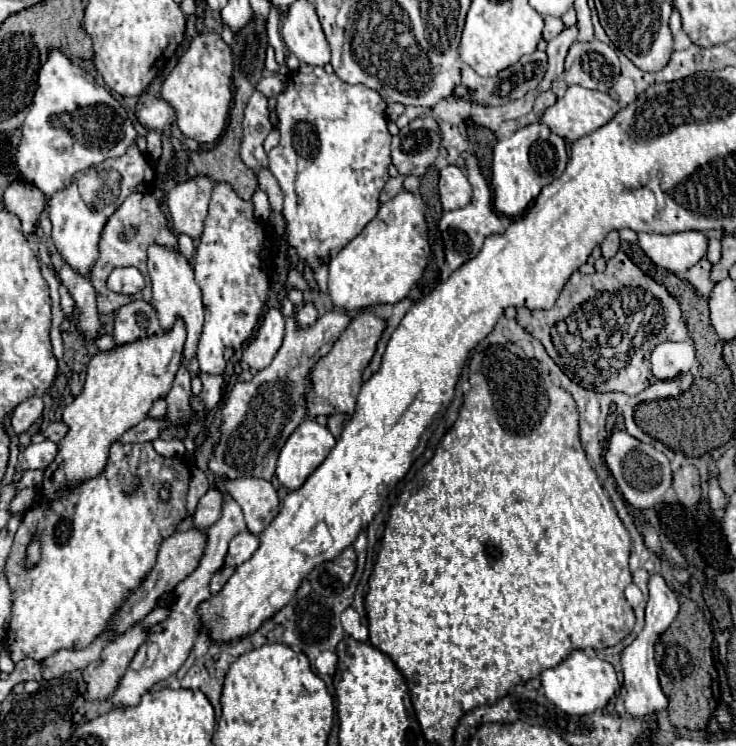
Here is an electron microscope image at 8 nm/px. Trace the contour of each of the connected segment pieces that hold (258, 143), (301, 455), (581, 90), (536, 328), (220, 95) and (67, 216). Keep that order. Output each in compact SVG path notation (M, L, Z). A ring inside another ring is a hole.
M255 91L245 107L245 119L243 119L243 143L241 143L241 159L243 163L259 171L267 167L267 155L263 151L263 141L273 129L269 119L269 105L267 97L259 91Z
M313 419L301 423L287 443L283 445L277 459L277 479L289 491L299 489L305 479L323 463L335 445L335 437L323 425Z
M575 85L575 87L569 87L569 91L561 99L557 99L557 103L553 107L547 107L539 121L543 125L547 125L555 135L559 135L565 141L573 143L575 139L579 139L583 135L589 135L595 129L599 129L605 123L609 123L617 111L619 111L617 101L613 101L607 93L601 93L601 91L593 91L593 89L585 89L585 87Z
M617 251L613 259L607 261L607 269L603 273L585 275L575 271L571 279L565 283L557 303L547 311L529 311L525 307L517 309L517 323L531 333L537 341L543 343L549 357L561 367L561 371L573 379L577 385L607 393L607 391L623 391L627 395L641 393L651 383L649 373L649 353L663 341L685 341L687 327L681 319L681 309L675 297L663 285L657 285L649 275L645 275L623 251Z
M213 31L199 33L189 49L181 55L175 69L161 85L161 97L175 109L175 119L185 137L199 141L201 145L215 143L227 123L231 107L231 71L233 55L223 39Z
M131 145L127 153L117 159L107 159L89 171L77 173L69 187L57 191L49 199L49 219L53 223L51 237L61 257L77 273L89 275L99 255L99 237L103 231L101 223L107 223L107 219L131 193L153 191L153 183L155 183L155 171L149 165L147 157L137 149L137 145Z

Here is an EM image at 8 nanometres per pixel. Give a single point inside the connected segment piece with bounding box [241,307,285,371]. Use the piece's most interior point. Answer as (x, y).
(257, 353)

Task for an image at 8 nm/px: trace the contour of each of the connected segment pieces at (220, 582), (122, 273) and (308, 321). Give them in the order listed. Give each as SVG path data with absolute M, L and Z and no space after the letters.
M224 566L214 573L209 583L210 592L212 594L218 593L228 581L229 577L233 575L234 571L235 569L233 567Z
M125 267L125 269L113 269L111 271L107 287L115 293L135 295L145 287L145 281L143 281L143 275L135 267Z
M305 303L295 311L295 321L299 327L311 327L317 321L317 317L319 317L319 313L313 307L313 303Z

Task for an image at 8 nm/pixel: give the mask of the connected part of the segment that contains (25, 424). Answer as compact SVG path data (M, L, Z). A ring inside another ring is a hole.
M31 397L27 401L23 401L21 405L15 407L13 415L11 415L11 427L17 435L25 433L43 413L43 401L39 397Z

